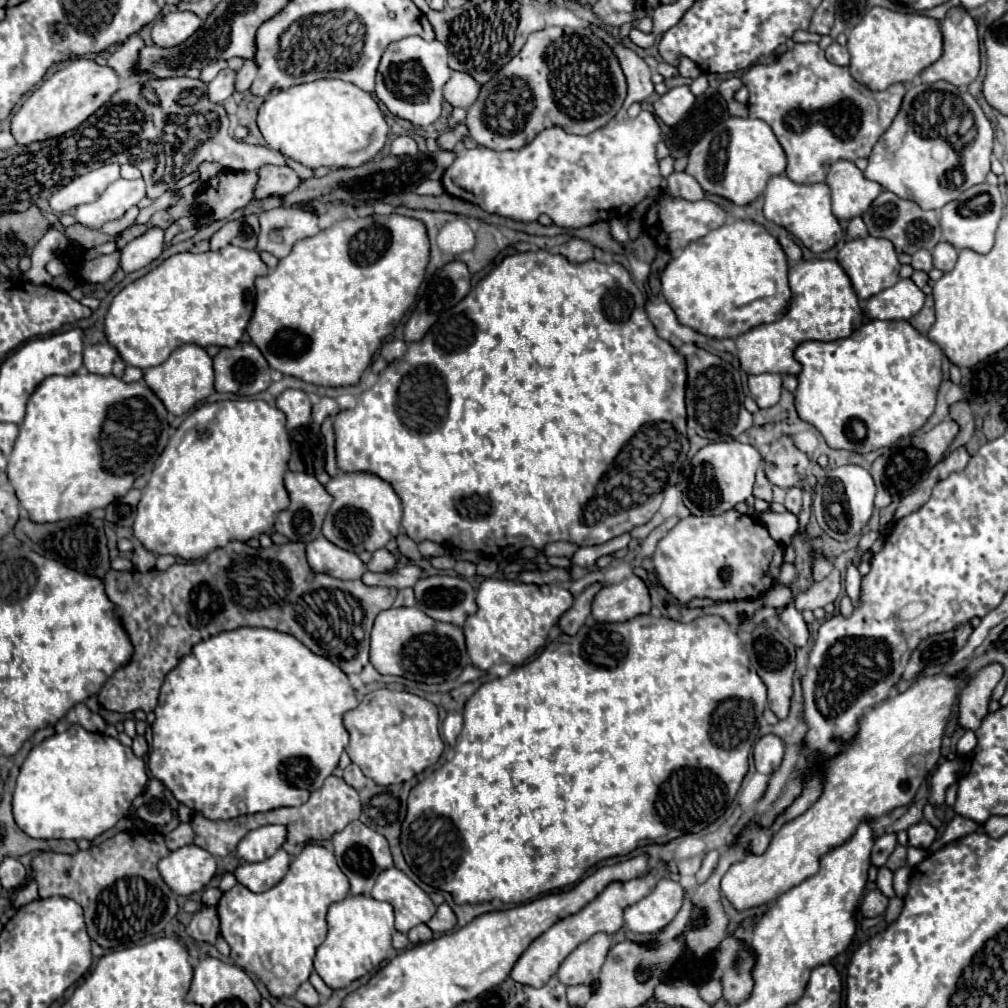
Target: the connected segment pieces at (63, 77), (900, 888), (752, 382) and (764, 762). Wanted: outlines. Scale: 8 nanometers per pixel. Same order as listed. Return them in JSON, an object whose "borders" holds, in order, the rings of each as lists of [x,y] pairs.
{"borders":[[[[72,57],[61,63],[61,69],[49,74],[43,84],[23,102],[11,118],[11,134],[17,144],[57,138],[83,124],[101,104],[105,104],[119,88],[119,78],[109,66],[99,66],[93,60]]],[[[897,870],[893,876],[893,888],[899,898],[903,898],[905,892],[909,890],[909,876],[911,876],[911,870]]],[[[781,374],[749,376],[749,392],[759,408],[771,408],[781,396]]],[[[765,734],[753,748],[753,760],[755,760],[757,772],[761,774],[775,772],[783,762],[783,754],[785,754],[783,740],[779,736]]]]}

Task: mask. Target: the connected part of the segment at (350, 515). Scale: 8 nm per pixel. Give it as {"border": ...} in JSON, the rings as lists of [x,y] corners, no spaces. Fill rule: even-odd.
{"border":[[[355,472],[355,474],[339,474],[331,478],[325,490],[333,496],[333,504],[323,524],[323,536],[329,542],[333,542],[343,550],[359,554],[361,550],[369,550],[369,552],[381,550],[389,540],[397,538],[403,518],[403,508],[391,484],[367,472]]]}

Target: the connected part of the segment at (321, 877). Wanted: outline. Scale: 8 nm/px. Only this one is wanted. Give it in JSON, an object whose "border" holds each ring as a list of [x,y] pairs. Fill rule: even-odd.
{"border":[[[307,844],[301,850],[301,854],[293,858],[285,878],[275,888],[269,888],[267,892],[255,894],[247,890],[243,884],[237,884],[229,892],[225,892],[217,904],[217,912],[221,920],[221,936],[231,946],[233,964],[255,974],[267,986],[271,996],[275,998],[295,996],[297,988],[309,978],[313,970],[313,958],[315,958],[317,946],[325,940],[327,908],[333,902],[343,900],[347,894],[349,894],[349,880],[345,880],[345,874],[341,872],[341,868],[337,868],[337,860],[333,852],[321,844]],[[275,964],[281,964],[285,968],[285,978],[273,976]]]}

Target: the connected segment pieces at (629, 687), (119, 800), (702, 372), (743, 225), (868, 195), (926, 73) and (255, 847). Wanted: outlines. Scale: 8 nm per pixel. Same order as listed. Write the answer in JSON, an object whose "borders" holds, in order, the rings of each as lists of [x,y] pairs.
{"borders":[[[[643,614],[643,616],[635,616],[633,620],[627,620],[627,622],[617,622],[617,624],[603,624],[603,622],[593,622],[589,620],[575,636],[567,636],[567,634],[561,634],[557,636],[551,644],[545,646],[545,650],[533,658],[531,662],[519,666],[515,672],[511,672],[509,676],[505,678],[497,678],[493,682],[487,682],[483,684],[465,704],[465,710],[463,710],[463,718],[465,718],[465,724],[463,724],[463,730],[457,738],[457,744],[455,744],[455,756],[453,760],[445,762],[439,770],[431,772],[423,782],[419,782],[411,792],[409,792],[409,800],[407,800],[407,816],[403,820],[403,828],[401,828],[401,848],[403,848],[403,856],[409,864],[409,868],[419,876],[421,882],[437,888],[437,890],[443,890],[443,892],[449,892],[455,900],[455,904],[475,904],[475,902],[489,902],[493,898],[499,898],[501,902],[505,904],[519,904],[519,902],[529,902],[531,898],[537,898],[539,894],[545,894],[545,892],[551,892],[551,890],[557,890],[557,888],[565,888],[565,886],[571,886],[575,884],[583,872],[591,866],[595,866],[597,862],[605,860],[605,858],[611,858],[611,856],[621,856],[621,854],[629,854],[631,850],[635,850],[637,846],[643,846],[645,842],[647,844],[665,844],[677,836],[683,836],[683,834],[689,834],[689,832],[701,832],[703,828],[707,828],[709,824],[713,824],[719,816],[723,816],[723,812],[729,808],[729,804],[735,800],[739,788],[741,788],[741,782],[747,774],[747,768],[749,768],[749,752],[753,748],[753,744],[757,742],[757,734],[759,734],[759,726],[757,726],[757,718],[763,714],[765,710],[765,704],[767,704],[767,688],[763,684],[763,680],[757,676],[757,672],[750,668],[751,663],[747,654],[745,654],[745,648],[743,648],[743,642],[739,640],[737,632],[721,618],[721,616],[699,616],[695,618],[693,622],[689,624],[683,624],[683,622],[675,622],[671,618],[653,618],[649,614]]],[[[73,724],[67,732],[37,744],[25,758],[13,792],[13,816],[31,838],[95,840],[127,816],[131,802],[145,790],[145,784],[143,758],[137,758],[131,748],[111,736],[87,732]]],[[[683,344],[679,352],[687,360],[687,426],[699,436],[717,440],[733,440],[741,432],[751,428],[751,414],[745,410],[743,388],[739,372],[719,356],[697,348],[695,344]]],[[[735,222],[711,230],[707,236],[691,242],[677,258],[673,258],[661,274],[663,296],[677,314],[679,324],[693,328],[709,338],[735,338],[759,324],[779,320],[791,300],[787,282],[787,256],[781,250],[777,238],[753,222]]],[[[837,160],[831,166],[827,186],[833,194],[833,214],[839,220],[861,216],[883,190],[881,184],[867,180],[863,172],[849,160]]],[[[957,6],[951,8],[945,16],[945,20],[941,22],[941,32],[943,32],[943,56],[931,64],[929,68],[925,68],[921,72],[921,80],[925,84],[933,84],[939,80],[951,82],[953,86],[967,86],[971,84],[977,74],[979,74],[979,64],[981,64],[981,54],[979,54],[979,36],[977,36],[977,24],[975,20],[967,14],[965,8]]],[[[281,824],[261,826],[253,832],[249,832],[237,846],[237,858],[245,862],[261,862],[273,856],[287,840],[287,828]]]]}

